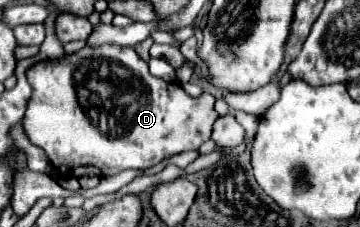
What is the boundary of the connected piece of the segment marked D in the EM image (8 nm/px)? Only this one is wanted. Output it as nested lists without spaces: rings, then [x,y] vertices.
[[[100,44],[84,46],[74,54],[62,58],[42,60],[28,68],[26,78],[32,86],[32,96],[26,102],[26,114],[22,120],[28,140],[42,148],[50,158],[54,170],[60,176],[110,176],[122,170],[144,170],[174,154],[186,150],[198,150],[212,134],[212,126],[218,120],[214,110],[214,96],[202,94],[198,98],[188,96],[180,84],[168,84],[154,78],[148,72],[148,64],[134,52],[132,46]]]

